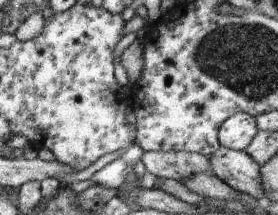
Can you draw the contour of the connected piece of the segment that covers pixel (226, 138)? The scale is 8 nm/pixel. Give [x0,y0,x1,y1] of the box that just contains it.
[219,113,259,151]

